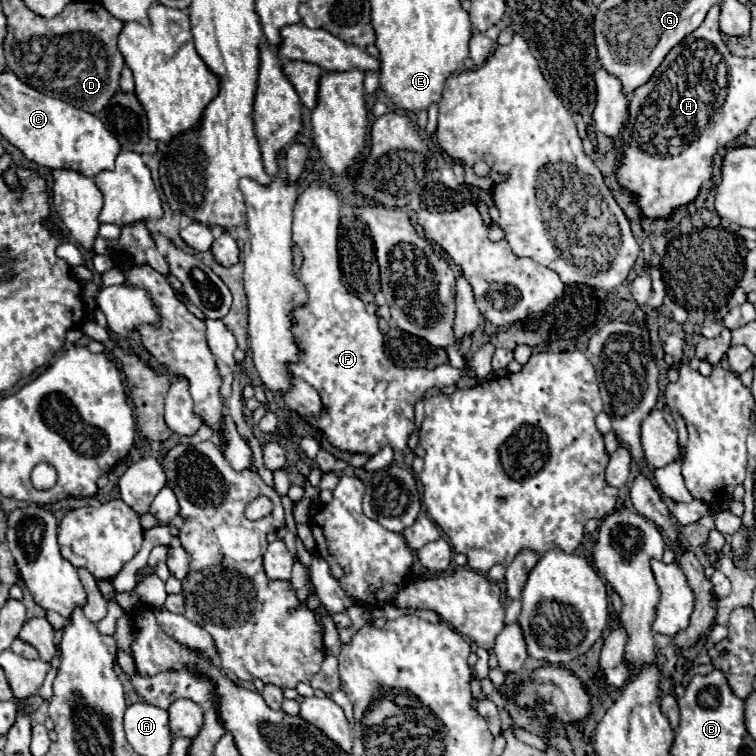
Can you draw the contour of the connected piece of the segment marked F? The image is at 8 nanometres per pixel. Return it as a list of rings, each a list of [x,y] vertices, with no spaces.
[[[310,184],[294,206],[292,240],[302,250],[304,262],[298,270],[300,282],[306,286],[308,300],[290,312],[292,336],[300,350],[298,362],[290,362],[286,368],[292,376],[312,384],[322,398],[322,412],[304,418],[310,426],[320,430],[324,438],[342,452],[374,456],[380,448],[392,446],[394,452],[402,452],[414,430],[414,404],[432,386],[454,386],[464,374],[448,364],[434,370],[428,368],[398,368],[384,352],[384,334],[378,328],[378,316],[368,314],[364,302],[350,294],[340,278],[338,264],[338,224],[340,224],[340,200],[328,184]]]

